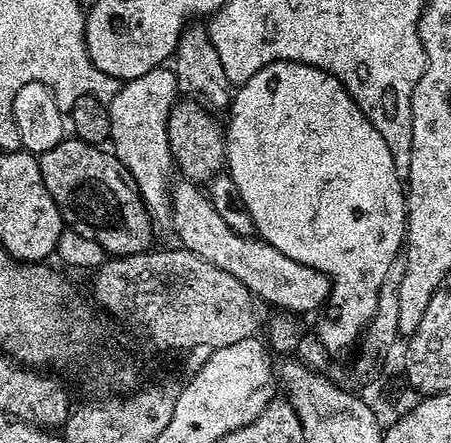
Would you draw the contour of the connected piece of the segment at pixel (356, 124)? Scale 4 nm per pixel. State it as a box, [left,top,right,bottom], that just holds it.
[225,62,407,354]

